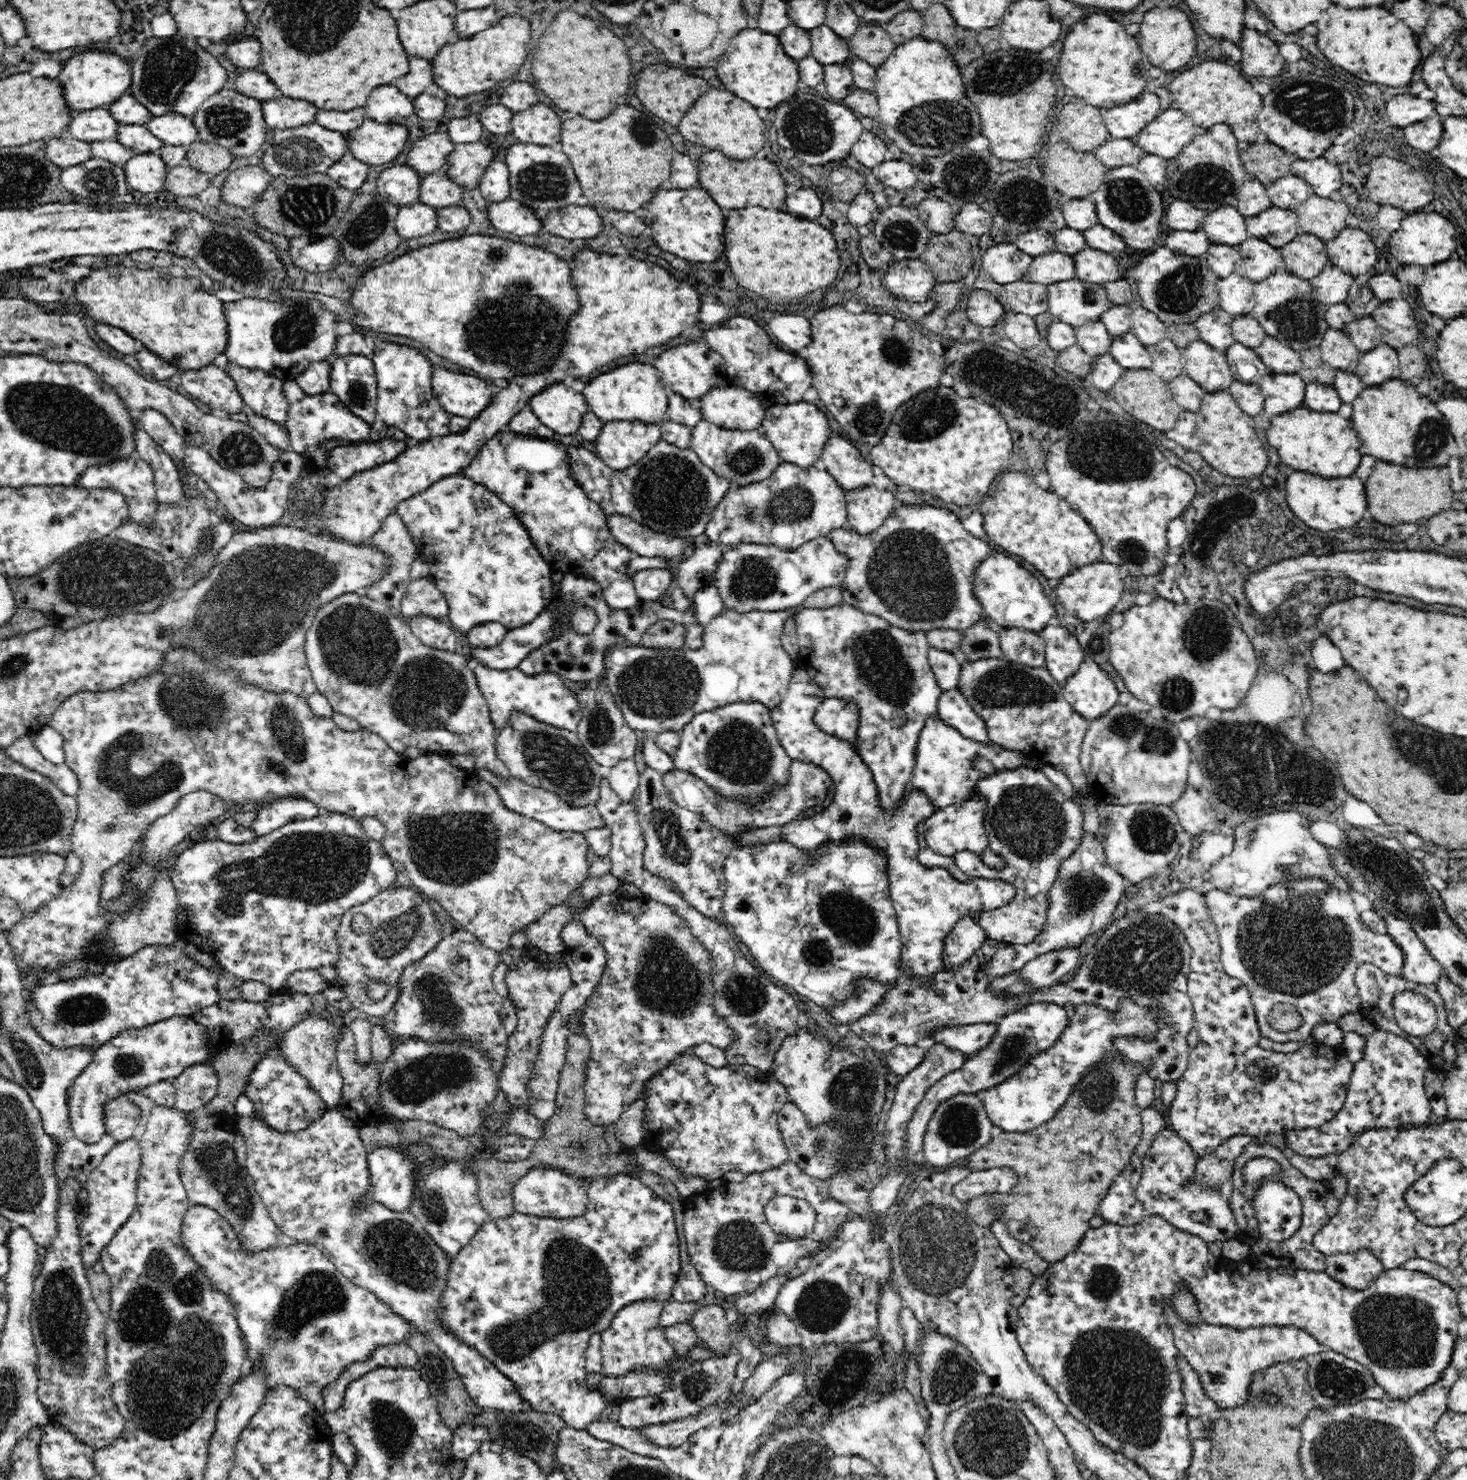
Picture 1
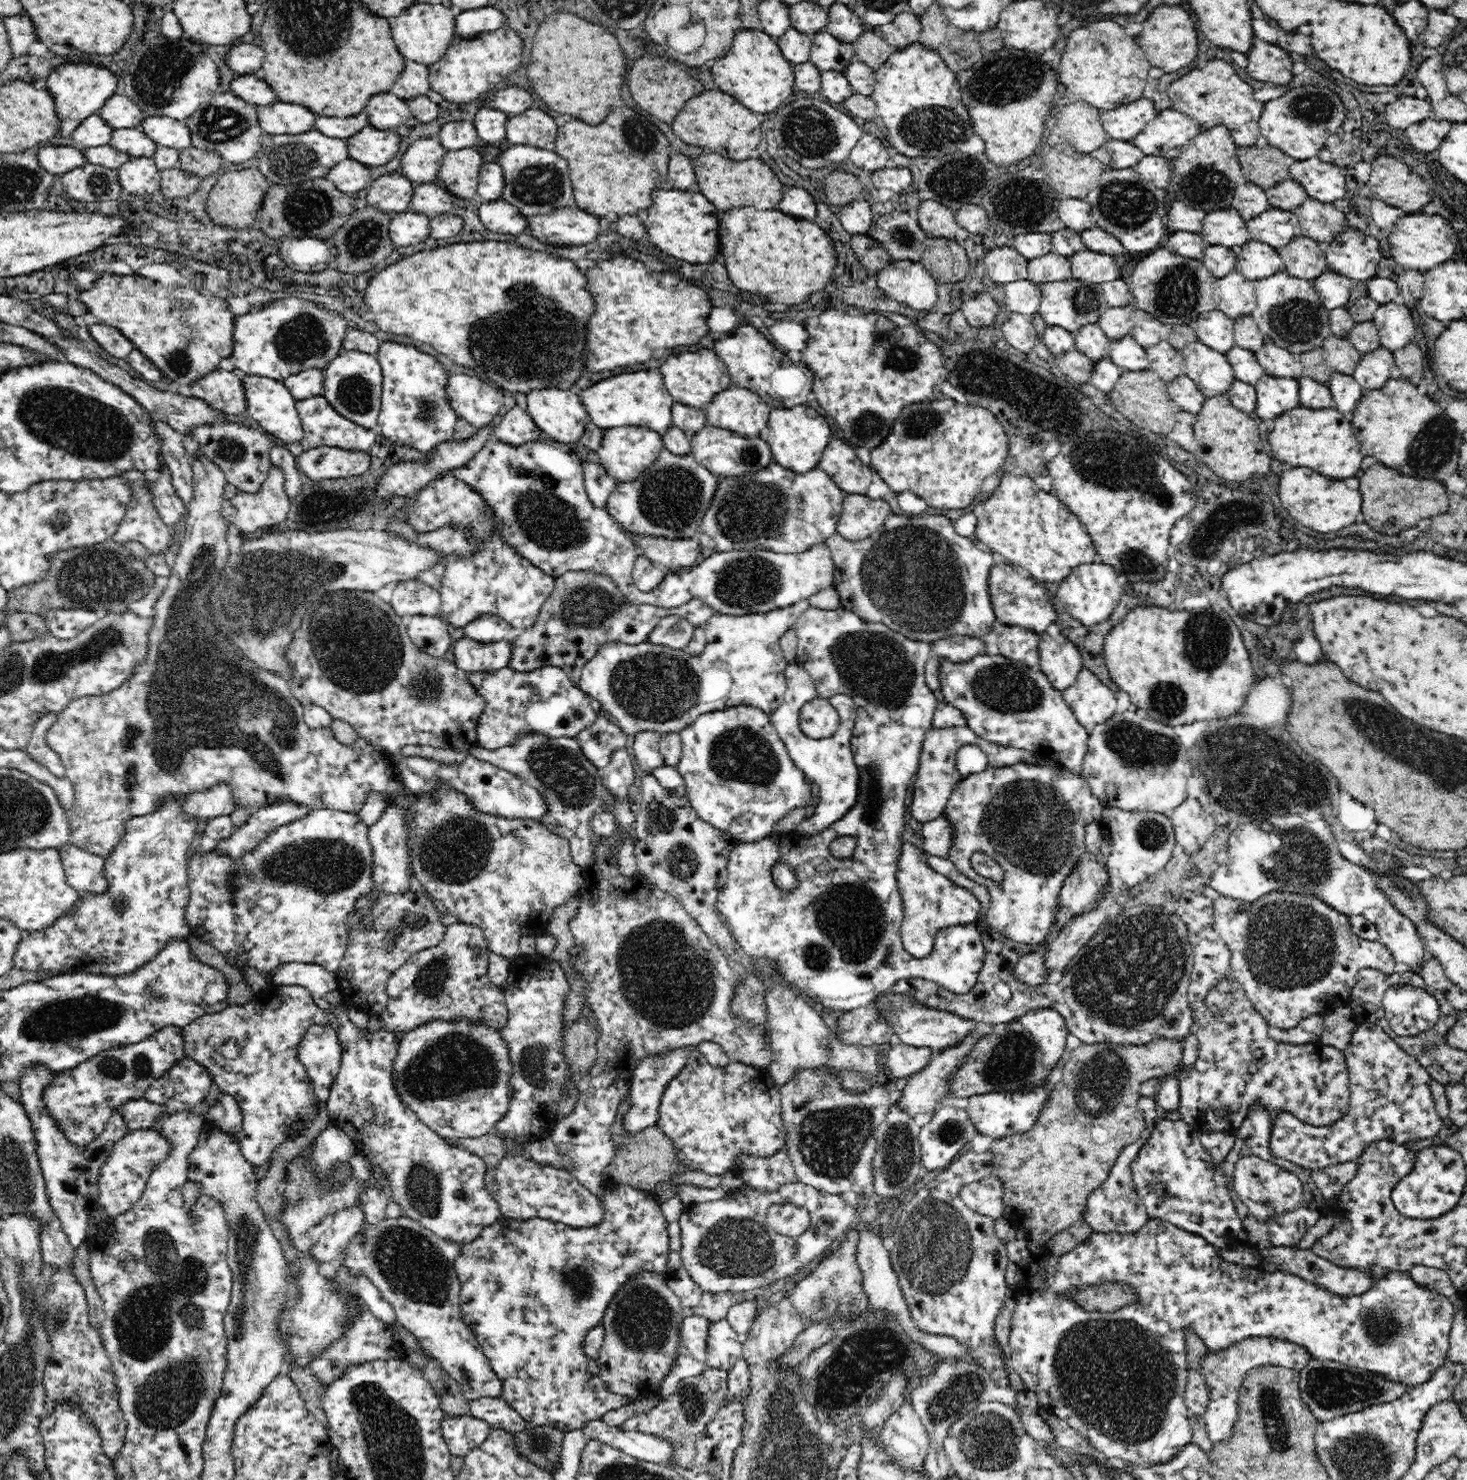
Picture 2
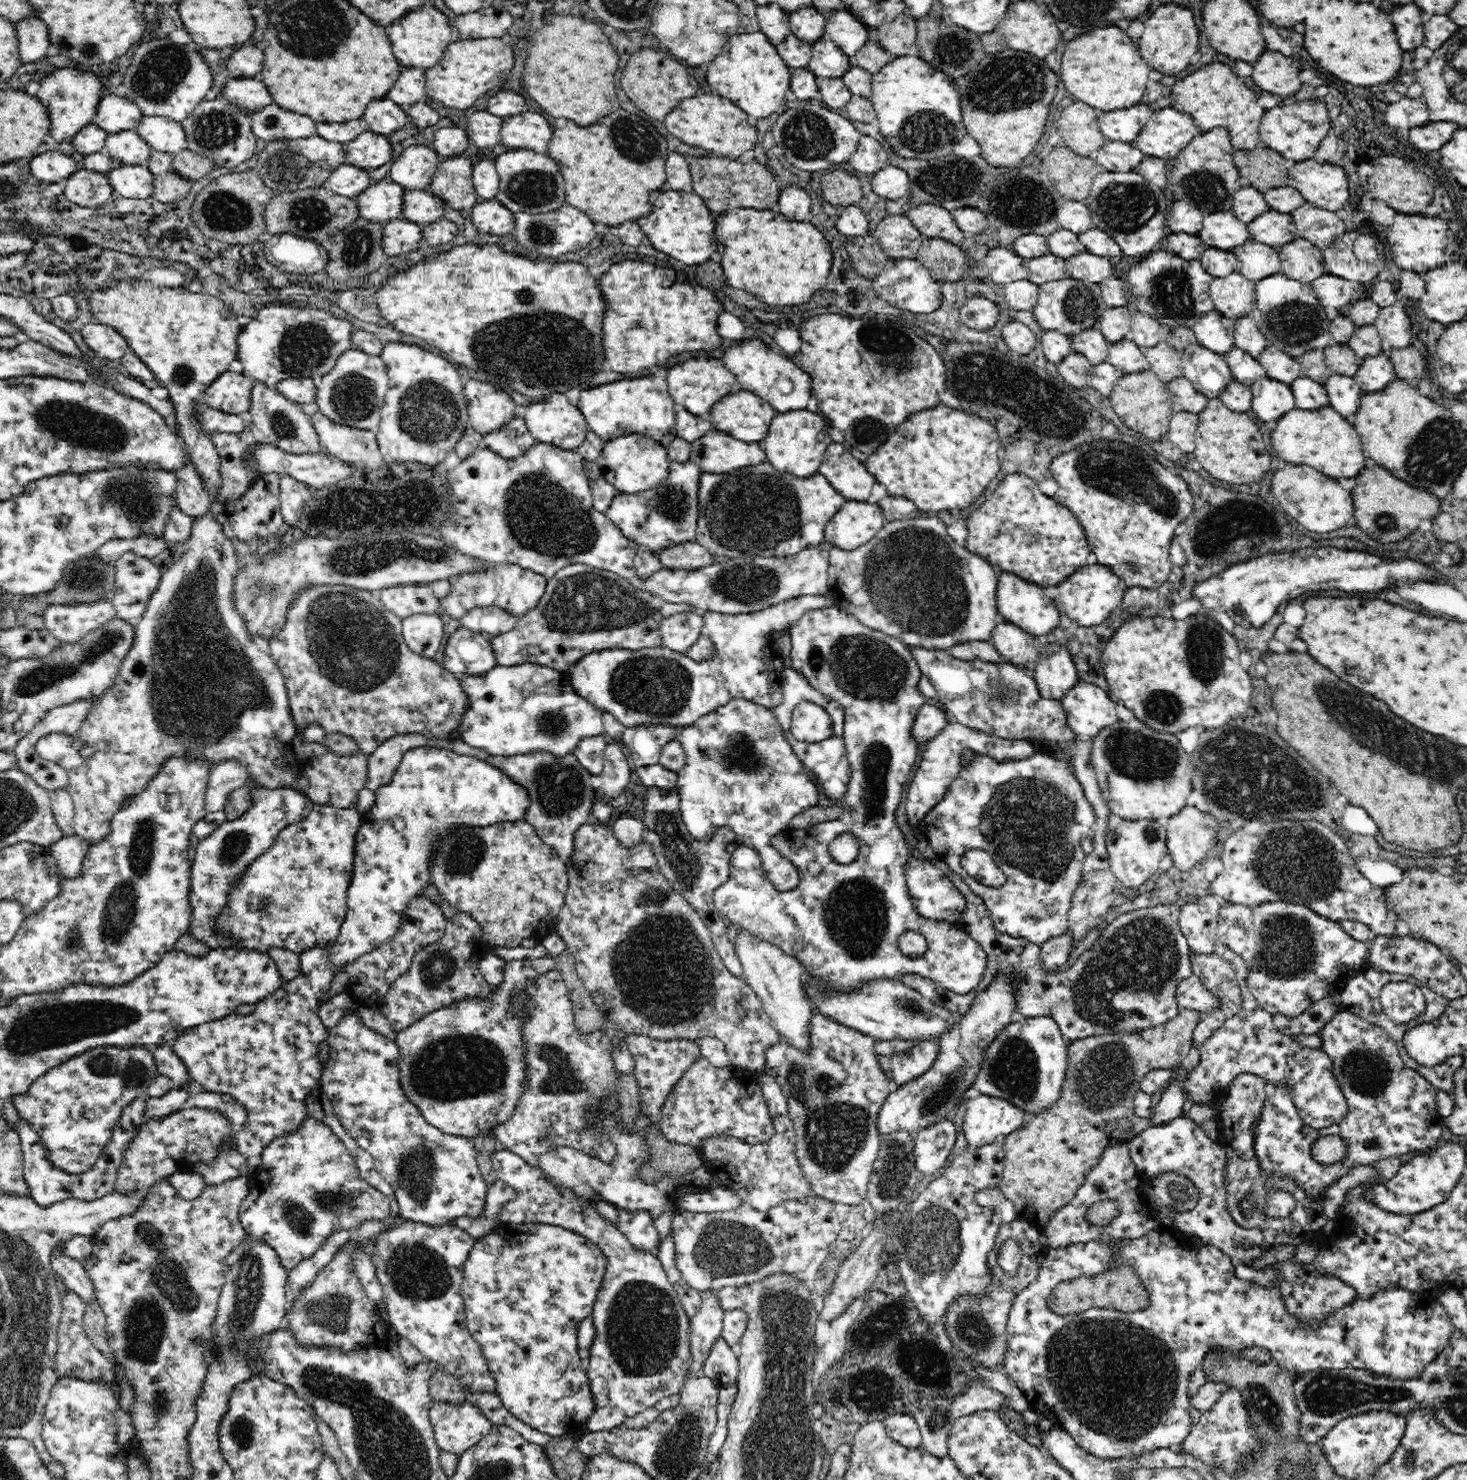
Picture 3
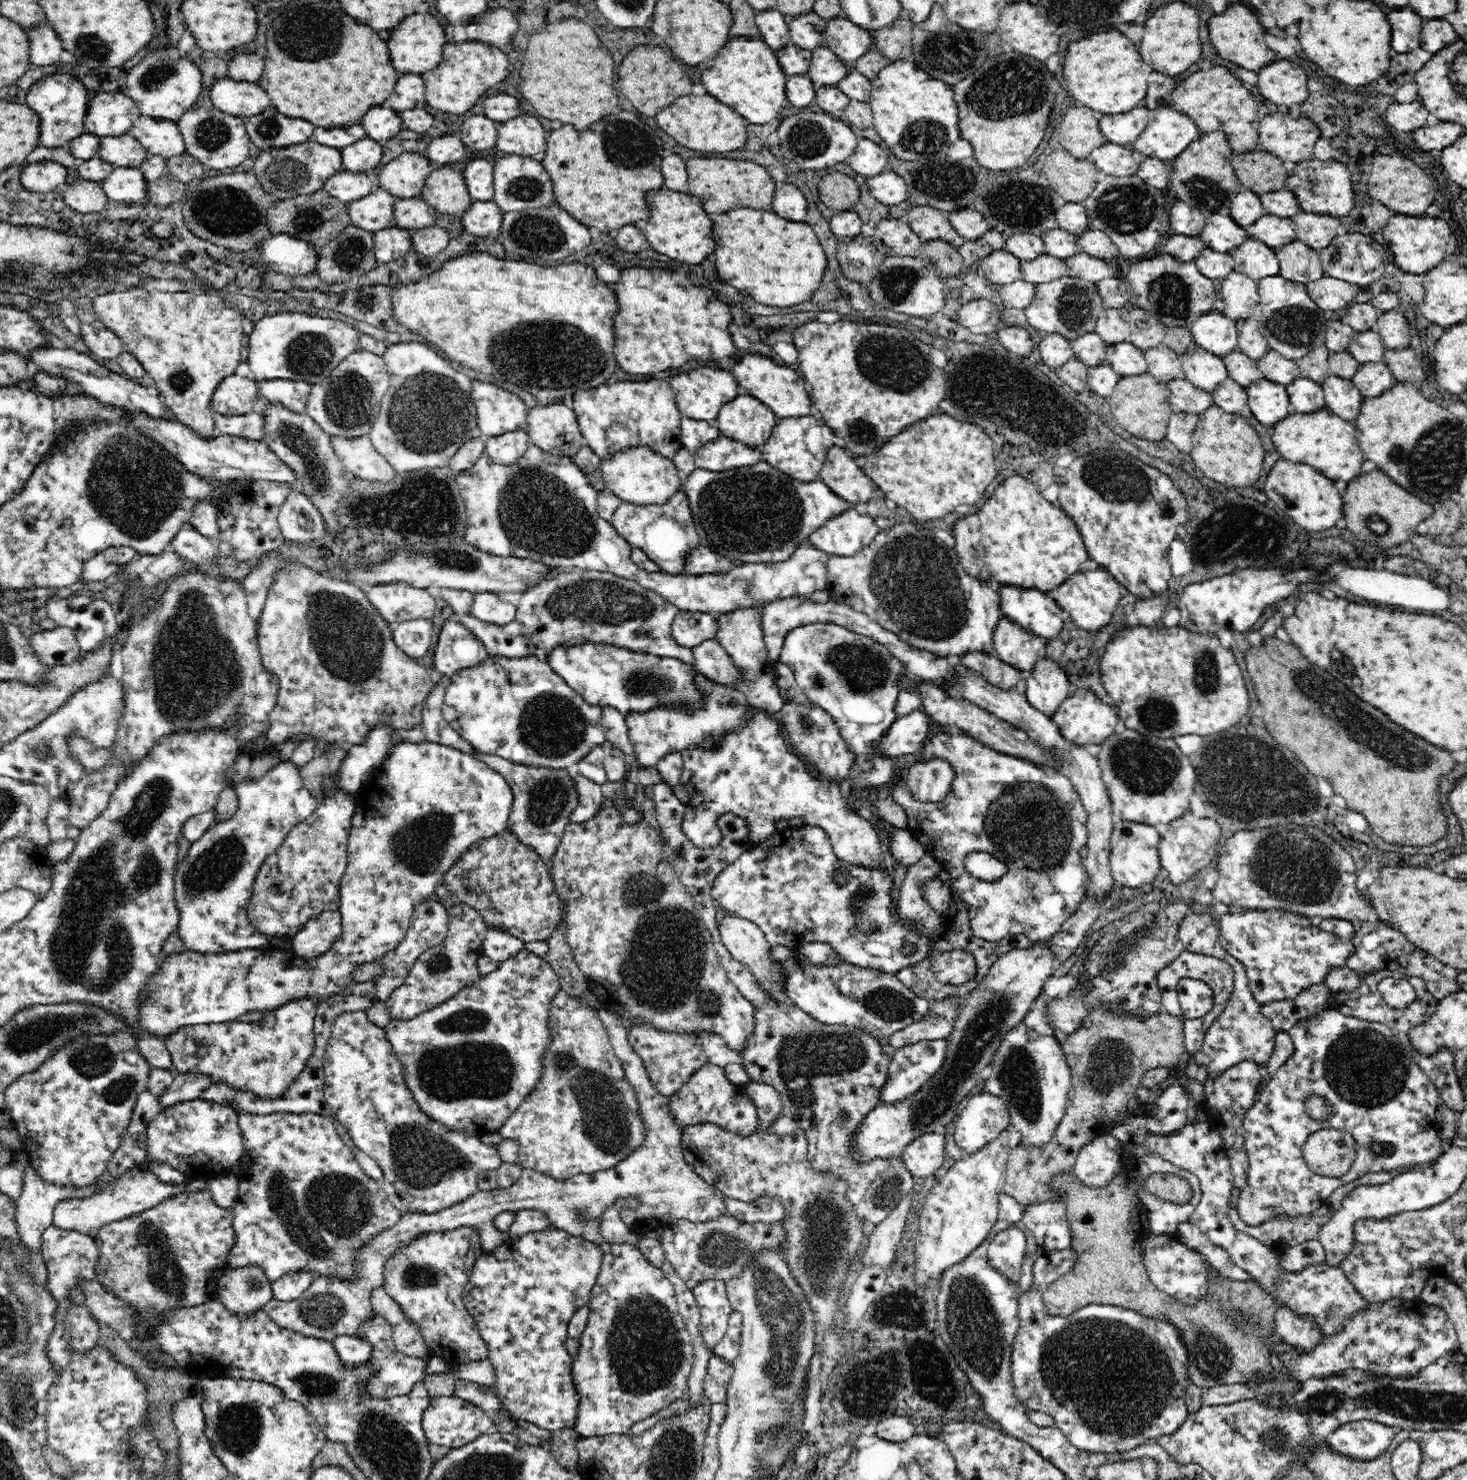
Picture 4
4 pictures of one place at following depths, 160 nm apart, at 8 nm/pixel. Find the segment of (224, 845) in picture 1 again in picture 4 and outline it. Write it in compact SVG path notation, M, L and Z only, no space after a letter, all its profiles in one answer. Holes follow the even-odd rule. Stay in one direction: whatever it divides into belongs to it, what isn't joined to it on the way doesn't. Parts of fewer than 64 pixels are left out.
M337 789L333 793L324 793L323 799L306 820L296 823L285 836L283 844L271 856L266 858L258 872L250 897L248 919L251 926L270 937L291 936L297 934L303 925L316 918L323 911L338 911L341 904L339 889L342 876L347 868L347 841L352 828L353 814L357 809L354 794Z

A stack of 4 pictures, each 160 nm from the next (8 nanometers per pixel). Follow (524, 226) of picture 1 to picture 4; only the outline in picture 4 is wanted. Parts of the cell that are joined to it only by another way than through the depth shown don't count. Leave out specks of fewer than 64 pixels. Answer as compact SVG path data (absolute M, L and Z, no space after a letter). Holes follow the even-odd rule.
M473 201L468 210L461 214L462 229L472 236L499 236L503 210L492 201Z

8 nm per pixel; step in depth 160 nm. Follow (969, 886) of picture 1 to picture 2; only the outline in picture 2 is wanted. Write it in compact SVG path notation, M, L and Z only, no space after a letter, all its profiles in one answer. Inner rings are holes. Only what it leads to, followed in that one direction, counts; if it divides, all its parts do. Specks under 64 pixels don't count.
M789 664L785 670L785 677L787 686L784 702L770 714L770 718L779 737L784 741L790 758L804 772L808 780L814 782L819 788L820 802L816 807L811 807L811 815L796 828L802 834L812 836L813 833L817 834L820 830L834 825L834 822L846 815L848 808L852 808L852 804L856 804L858 769L850 746L851 732L856 722L856 705L848 695L834 695L826 698L839 714L839 727L831 737L820 740L811 739L802 733L798 725L798 712L804 702L819 696L816 685L812 677L798 664ZM910 835L902 846L896 877L904 906L901 941L904 950L912 957L920 959L928 957L928 954L932 952L938 930L973 924L977 920L980 904L976 896L934 871L928 865L926 854L918 851L918 844L912 840Z

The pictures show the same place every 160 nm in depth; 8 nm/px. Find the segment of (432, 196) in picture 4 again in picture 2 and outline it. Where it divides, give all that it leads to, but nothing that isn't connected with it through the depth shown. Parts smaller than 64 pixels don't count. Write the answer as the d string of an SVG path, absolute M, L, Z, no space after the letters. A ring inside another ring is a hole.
M471 147L446 151L436 181L454 198L472 200L476 198L482 164L480 153Z

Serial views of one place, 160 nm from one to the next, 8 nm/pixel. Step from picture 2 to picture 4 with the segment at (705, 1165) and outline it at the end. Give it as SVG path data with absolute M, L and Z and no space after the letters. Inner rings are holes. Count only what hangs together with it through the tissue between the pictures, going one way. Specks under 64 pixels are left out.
M710 1062L704 1064L669 1097L670 1110L680 1128L710 1123L743 1136L754 1134L758 1129L759 1116L754 1102L750 1101L750 1096L746 1094L745 1085L734 1085L730 1082L720 1065Z

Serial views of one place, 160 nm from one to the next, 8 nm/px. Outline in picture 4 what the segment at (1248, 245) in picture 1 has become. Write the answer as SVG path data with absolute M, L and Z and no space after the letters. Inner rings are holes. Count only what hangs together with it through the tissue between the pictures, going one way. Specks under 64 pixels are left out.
M1248 237L1240 246L1227 252L1235 260L1235 270L1247 274L1252 280L1276 276L1279 274L1279 262L1273 249L1261 240Z

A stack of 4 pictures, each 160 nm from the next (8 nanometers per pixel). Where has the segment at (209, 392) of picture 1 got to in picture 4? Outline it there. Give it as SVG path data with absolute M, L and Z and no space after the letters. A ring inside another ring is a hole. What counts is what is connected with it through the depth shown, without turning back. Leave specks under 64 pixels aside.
M232 374L218 385L211 400L211 408L226 416L248 414L259 398L258 383L250 378Z

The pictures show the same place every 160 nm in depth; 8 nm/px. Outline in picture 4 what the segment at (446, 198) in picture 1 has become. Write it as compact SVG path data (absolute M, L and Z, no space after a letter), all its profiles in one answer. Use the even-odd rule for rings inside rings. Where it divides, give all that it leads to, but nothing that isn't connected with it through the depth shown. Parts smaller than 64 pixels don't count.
M399 198L394 202L394 226L407 231L435 224L437 212L422 198Z

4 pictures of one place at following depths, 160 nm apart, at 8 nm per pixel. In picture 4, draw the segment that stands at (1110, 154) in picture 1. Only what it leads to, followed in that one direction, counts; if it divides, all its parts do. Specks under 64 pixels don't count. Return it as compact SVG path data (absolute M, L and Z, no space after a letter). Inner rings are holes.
M1107 142L1095 148L1087 159L1094 163L1102 176L1129 177L1137 174L1141 162L1144 162L1146 157L1130 146Z

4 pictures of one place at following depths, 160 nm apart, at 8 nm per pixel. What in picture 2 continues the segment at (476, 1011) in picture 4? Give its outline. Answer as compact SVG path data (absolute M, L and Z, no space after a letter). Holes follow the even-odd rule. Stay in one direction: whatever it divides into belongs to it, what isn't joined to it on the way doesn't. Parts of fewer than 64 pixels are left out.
M438 1018L400 1035L398 1043L398 1054L393 1064L395 1089L403 1104L409 1106L424 1125L450 1140L476 1138L494 1131L509 1108L513 1092L509 1082L513 1066L507 1042L503 1040L500 1030L479 1021L462 1018L442 1021Z

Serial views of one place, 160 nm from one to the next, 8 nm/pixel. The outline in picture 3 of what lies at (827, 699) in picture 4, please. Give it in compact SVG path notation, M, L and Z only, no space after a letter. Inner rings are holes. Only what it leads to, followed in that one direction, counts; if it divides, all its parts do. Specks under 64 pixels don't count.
M838 606L808 611L790 624L787 630L792 649L784 657L786 667L804 675L818 694L840 703L838 707L842 707L844 713L842 734L851 774L841 803L843 813L837 819L819 822L807 829L787 828L772 837L773 850L790 860L799 875L798 886L792 890L776 890L766 878L759 852L752 847L738 846L730 860L729 878L714 890L715 910L724 918L728 917L738 928L796 958L814 979L843 992L858 990L866 982L876 979L898 981L906 974L918 973L942 989L958 994L970 993L983 980L987 966L986 953L980 943L964 930L960 931L943 921L924 919L915 910L904 875L909 851L904 834L894 822L894 810L902 798L902 785L910 780L918 752L918 744L910 733L912 722L918 708L927 701L918 689L922 675L917 662L902 641L864 626L855 616L840 610ZM842 832L852 832L860 840L858 858L854 863L837 864L829 857L826 846ZM814 864L820 864L820 870L812 870ZM906 931L918 931L926 937L926 952L917 959L902 954L900 950L899 936Z

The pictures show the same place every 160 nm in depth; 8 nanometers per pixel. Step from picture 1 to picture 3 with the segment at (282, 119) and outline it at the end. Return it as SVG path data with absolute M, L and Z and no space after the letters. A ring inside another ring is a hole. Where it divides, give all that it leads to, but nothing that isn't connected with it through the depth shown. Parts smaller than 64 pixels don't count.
M276 104L251 113L251 129L264 142L278 139L299 139L316 135L316 122L296 112L288 112Z

